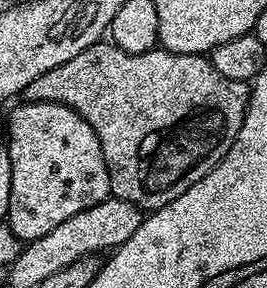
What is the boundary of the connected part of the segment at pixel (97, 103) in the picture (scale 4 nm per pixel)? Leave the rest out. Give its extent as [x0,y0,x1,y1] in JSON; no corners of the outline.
[25,39,251,211]

